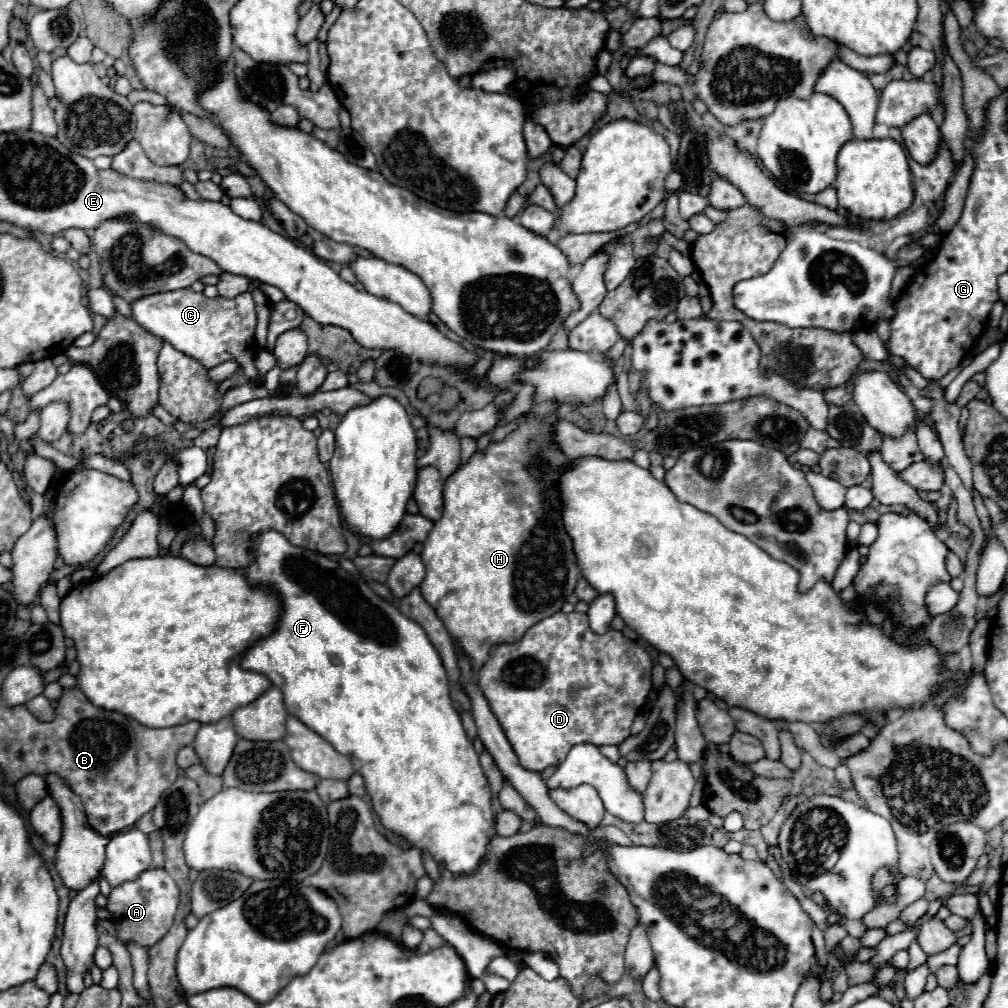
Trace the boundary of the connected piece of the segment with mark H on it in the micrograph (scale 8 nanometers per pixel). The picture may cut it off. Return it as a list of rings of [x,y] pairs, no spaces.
[[[554,401],[534,405],[528,415],[516,419],[516,433],[510,433],[500,443],[490,443],[484,453],[474,453],[466,465],[448,477],[444,483],[442,519],[434,523],[432,533],[424,541],[420,555],[426,565],[426,577],[420,583],[422,597],[432,605],[454,645],[470,659],[476,673],[488,661],[490,647],[518,643],[532,625],[560,611],[580,579],[572,541],[562,527],[558,477],[570,459],[552,443],[554,409]]]

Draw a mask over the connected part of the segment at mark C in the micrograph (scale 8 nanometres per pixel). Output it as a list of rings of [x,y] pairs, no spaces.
[[[178,289],[168,293],[156,293],[142,297],[132,303],[134,321],[140,323],[152,335],[168,341],[174,349],[196,359],[204,367],[216,367],[224,361],[236,361],[248,379],[248,383],[258,383],[258,369],[254,357],[258,353],[254,329],[256,329],[256,311],[252,295],[246,291],[238,297],[214,297],[208,299],[204,293],[194,293],[190,289]]]

